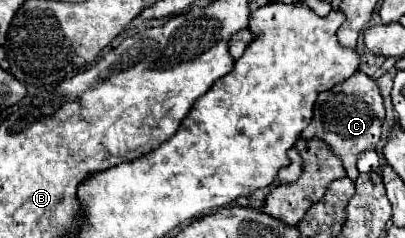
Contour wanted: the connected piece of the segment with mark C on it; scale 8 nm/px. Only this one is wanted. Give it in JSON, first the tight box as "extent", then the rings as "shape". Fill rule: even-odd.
{"extent":[300,72,384,180],"shape":[[[356,72],[346,82],[336,84],[334,88],[318,94],[312,122],[300,134],[300,140],[312,140],[312,138],[324,140],[330,152],[342,160],[346,176],[356,180],[358,178],[356,158],[362,150],[376,148],[380,140],[382,122],[384,122],[384,104],[382,104],[382,96],[378,92],[376,80],[372,80],[364,72]]]}

